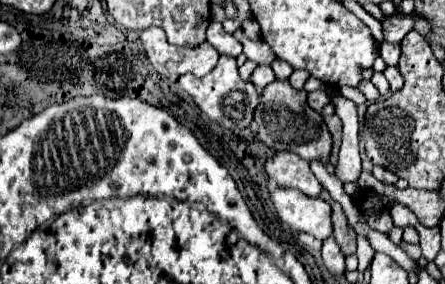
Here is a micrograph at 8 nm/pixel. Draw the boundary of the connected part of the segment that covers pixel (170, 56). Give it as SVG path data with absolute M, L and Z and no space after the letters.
M161 28L143 30L141 42L149 62L165 78L175 78L187 72L201 78L215 68L215 62L219 62L219 52L209 42L203 42L193 48L173 46L167 42Z

